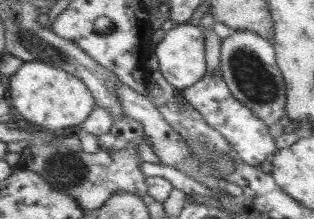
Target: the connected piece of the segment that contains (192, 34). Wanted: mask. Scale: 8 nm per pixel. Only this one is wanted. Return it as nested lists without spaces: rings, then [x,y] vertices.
[[[178,23],[166,32],[164,38],[154,50],[155,58],[158,62],[158,69],[162,76],[177,89],[183,90],[196,84],[203,76],[206,76],[205,64],[205,36],[200,26],[190,23]]]

